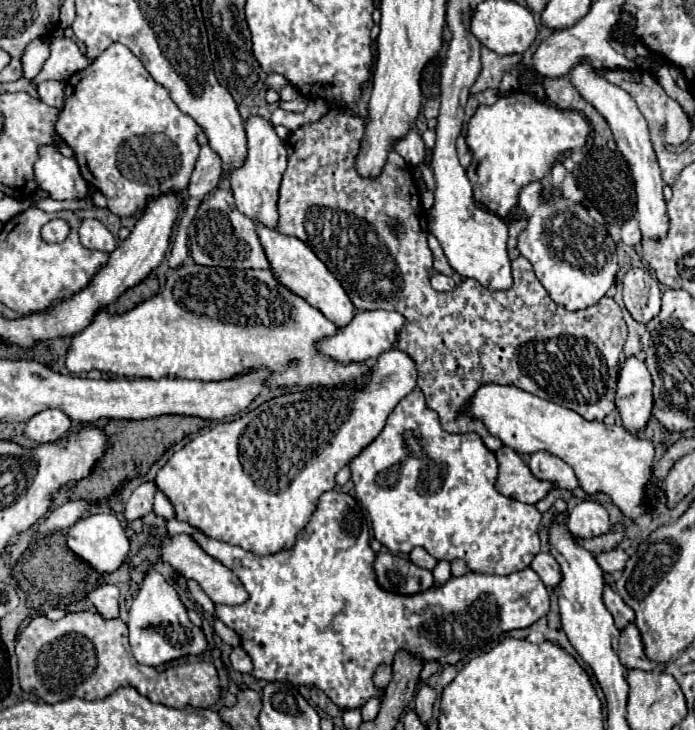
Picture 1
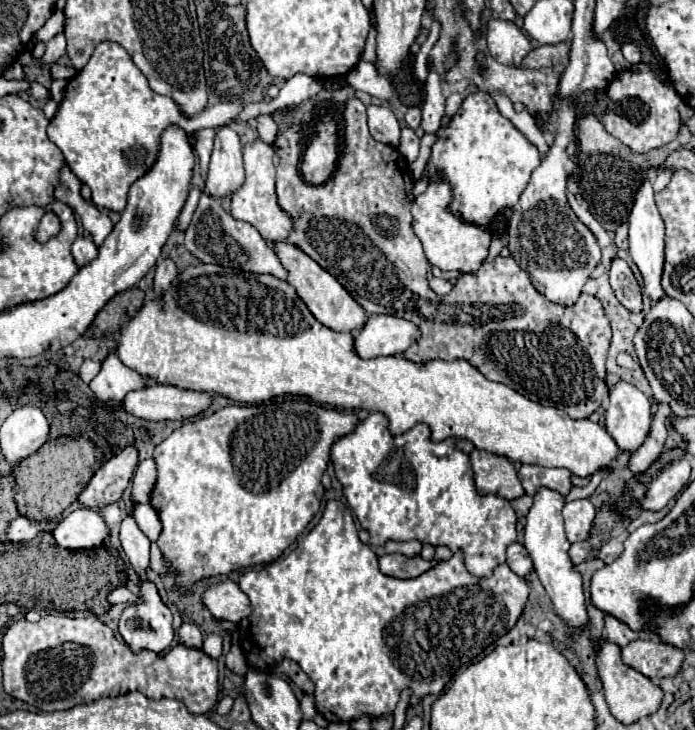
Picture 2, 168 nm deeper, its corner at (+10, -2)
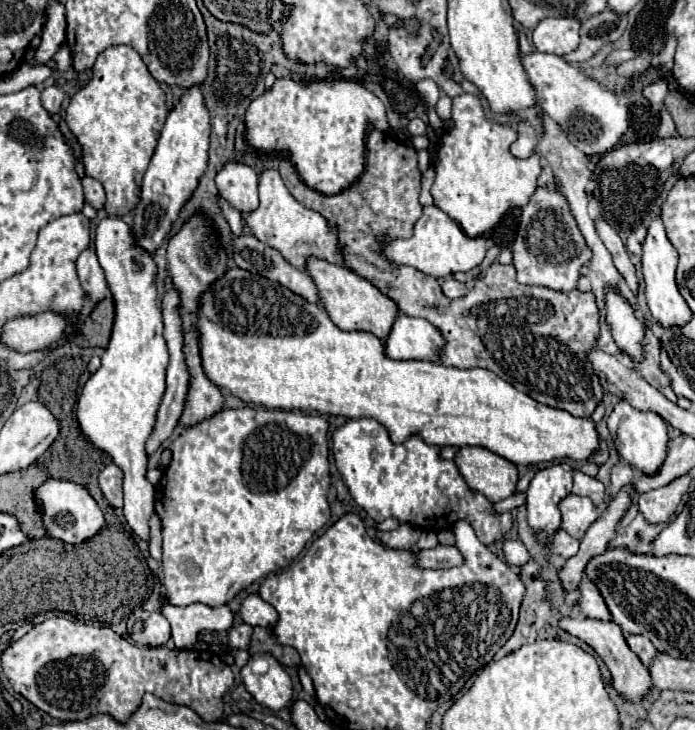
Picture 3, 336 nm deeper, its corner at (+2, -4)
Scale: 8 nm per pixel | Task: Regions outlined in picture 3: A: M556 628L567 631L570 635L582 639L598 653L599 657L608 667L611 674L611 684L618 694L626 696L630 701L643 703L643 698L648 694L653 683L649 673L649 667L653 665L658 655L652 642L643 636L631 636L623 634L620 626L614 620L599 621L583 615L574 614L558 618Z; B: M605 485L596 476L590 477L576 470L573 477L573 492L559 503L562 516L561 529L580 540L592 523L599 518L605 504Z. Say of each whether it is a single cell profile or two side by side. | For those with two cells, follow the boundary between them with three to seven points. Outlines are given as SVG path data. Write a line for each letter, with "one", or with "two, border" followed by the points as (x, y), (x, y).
A: two, border (626, 635), (624, 638), (627, 645), (648, 668)
B: two, border (573, 491), (575, 494), (586, 496), (601, 509)

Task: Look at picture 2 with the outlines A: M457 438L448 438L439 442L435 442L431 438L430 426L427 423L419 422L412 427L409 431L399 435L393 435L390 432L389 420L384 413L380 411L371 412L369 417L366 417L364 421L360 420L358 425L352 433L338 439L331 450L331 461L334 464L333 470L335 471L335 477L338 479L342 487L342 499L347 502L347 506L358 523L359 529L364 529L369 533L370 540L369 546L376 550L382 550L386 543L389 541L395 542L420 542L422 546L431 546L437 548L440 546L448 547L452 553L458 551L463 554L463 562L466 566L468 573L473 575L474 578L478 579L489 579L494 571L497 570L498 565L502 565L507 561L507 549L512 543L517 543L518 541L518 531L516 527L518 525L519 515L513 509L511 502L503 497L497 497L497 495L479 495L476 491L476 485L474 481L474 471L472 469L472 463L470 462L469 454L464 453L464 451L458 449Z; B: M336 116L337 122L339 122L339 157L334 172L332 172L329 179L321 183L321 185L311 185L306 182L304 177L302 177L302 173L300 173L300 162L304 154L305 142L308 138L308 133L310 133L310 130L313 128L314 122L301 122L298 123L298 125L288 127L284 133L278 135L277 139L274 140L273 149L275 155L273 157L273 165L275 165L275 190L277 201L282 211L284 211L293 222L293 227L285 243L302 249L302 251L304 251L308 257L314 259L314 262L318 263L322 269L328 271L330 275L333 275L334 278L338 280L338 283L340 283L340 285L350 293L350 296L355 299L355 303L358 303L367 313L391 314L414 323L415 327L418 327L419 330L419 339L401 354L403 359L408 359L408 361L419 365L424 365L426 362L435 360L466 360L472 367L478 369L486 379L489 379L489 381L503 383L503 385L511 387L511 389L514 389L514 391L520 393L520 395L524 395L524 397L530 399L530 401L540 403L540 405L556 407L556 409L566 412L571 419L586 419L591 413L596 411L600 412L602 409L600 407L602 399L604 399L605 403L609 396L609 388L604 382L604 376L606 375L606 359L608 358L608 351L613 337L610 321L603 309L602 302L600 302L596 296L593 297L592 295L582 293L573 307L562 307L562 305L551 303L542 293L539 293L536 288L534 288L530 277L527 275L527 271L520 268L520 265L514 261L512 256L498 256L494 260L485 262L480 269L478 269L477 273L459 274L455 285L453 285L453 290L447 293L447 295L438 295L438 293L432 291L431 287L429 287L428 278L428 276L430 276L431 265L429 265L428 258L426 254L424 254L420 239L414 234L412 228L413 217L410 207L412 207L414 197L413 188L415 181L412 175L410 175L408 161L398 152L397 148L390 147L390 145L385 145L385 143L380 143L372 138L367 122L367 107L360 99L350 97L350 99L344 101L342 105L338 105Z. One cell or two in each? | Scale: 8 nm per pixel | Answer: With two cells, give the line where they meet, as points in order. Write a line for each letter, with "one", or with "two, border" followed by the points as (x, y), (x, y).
A: one
B: one

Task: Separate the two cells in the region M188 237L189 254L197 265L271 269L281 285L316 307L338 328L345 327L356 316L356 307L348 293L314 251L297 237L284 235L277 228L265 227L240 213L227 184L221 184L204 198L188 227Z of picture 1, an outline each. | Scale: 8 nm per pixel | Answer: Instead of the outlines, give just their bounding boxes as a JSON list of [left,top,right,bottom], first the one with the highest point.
[[188,184,271,270],[255,222,356,328]]

